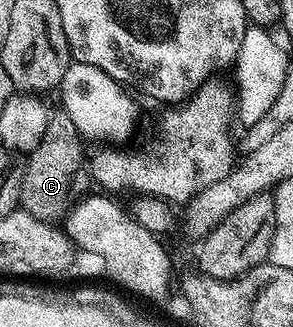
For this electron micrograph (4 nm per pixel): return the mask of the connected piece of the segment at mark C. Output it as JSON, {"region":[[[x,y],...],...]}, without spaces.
{"region":[[[48,112],[45,135],[41,135],[41,143],[37,143],[35,150],[26,158],[27,165],[25,161],[22,166],[23,178],[19,192],[22,212],[42,221],[54,222],[62,218],[88,192],[87,184],[90,186],[93,180],[88,158],[85,155],[83,158],[83,145],[84,138],[80,137],[77,127],[73,127],[73,119],[69,119],[67,113]]]}

